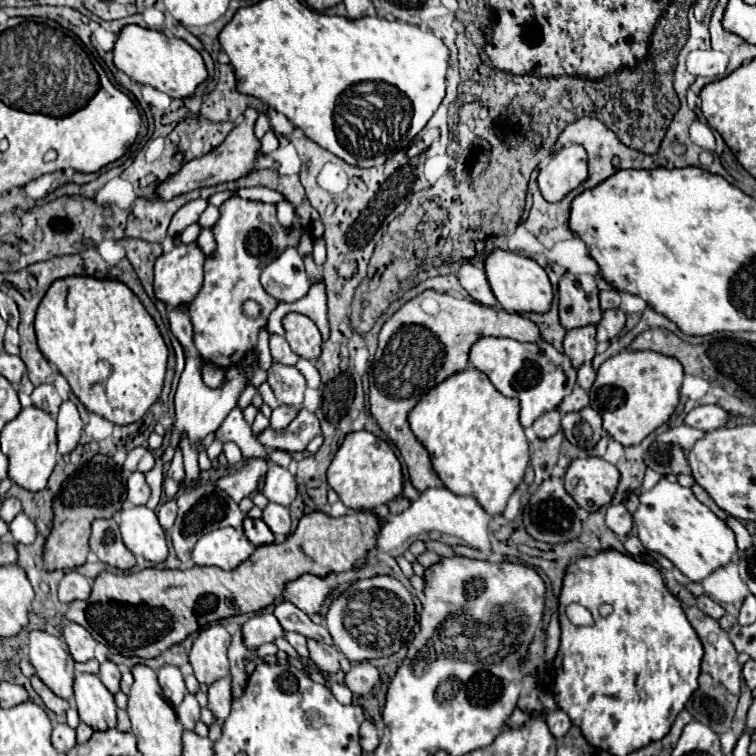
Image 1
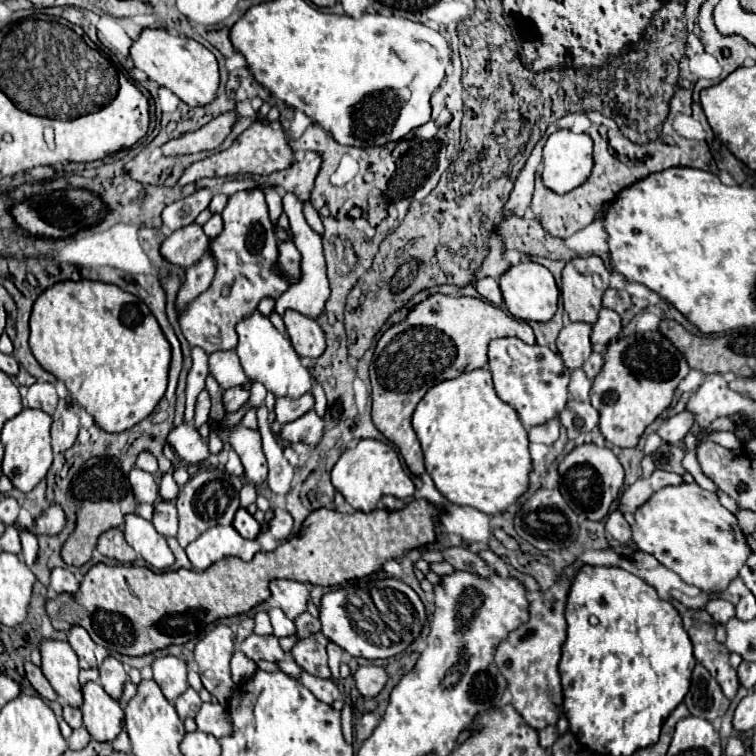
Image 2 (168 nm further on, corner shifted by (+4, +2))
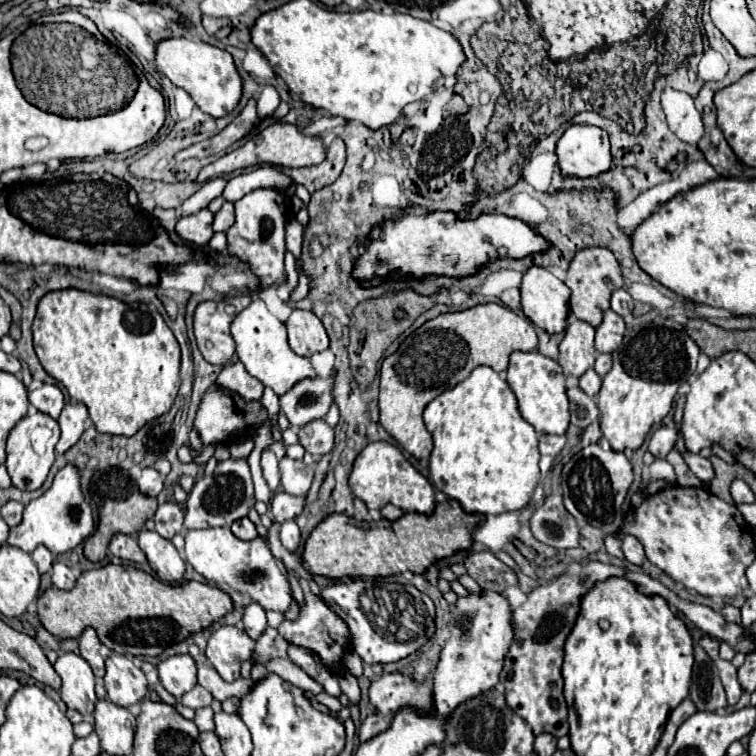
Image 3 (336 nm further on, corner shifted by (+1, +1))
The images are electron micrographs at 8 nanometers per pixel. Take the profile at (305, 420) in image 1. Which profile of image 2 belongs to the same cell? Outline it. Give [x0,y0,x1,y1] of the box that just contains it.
[279,410,323,446]

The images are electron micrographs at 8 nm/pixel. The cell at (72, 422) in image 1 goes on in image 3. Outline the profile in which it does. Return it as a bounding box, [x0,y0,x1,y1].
[56,403,88,453]

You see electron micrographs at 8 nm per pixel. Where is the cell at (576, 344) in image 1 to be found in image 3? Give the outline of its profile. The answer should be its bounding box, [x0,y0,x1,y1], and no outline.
[558,321,598,377]

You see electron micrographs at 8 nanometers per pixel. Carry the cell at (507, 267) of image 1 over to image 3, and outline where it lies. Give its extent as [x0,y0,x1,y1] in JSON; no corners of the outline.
[522,267,570,333]

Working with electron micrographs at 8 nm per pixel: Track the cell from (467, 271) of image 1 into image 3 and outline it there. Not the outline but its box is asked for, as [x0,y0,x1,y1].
[500,287,520,311]

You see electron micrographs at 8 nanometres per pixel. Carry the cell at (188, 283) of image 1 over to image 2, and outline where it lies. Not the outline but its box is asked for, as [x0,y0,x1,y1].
[161,224,209,268]

